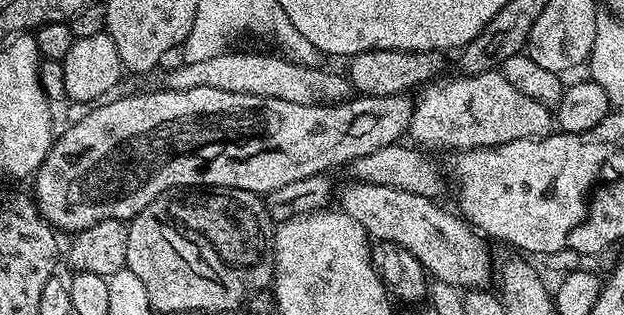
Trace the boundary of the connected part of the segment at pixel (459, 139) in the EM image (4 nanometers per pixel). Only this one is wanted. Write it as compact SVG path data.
M502 71L452 77L452 80L440 78L418 93L409 133L416 145L427 150L497 148L514 140L537 140L540 136L552 135L552 109L541 106L541 102L533 102L533 98L525 98L513 82L504 78Z

